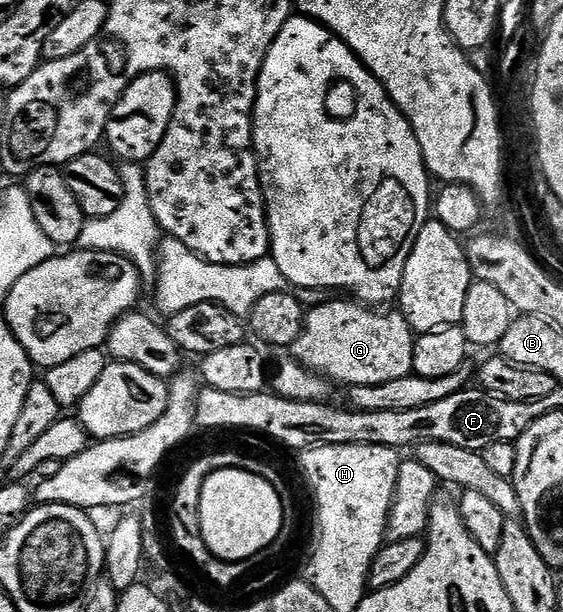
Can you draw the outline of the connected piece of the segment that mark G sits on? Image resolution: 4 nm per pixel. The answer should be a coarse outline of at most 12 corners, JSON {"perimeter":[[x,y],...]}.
{"perimeter":[[306,309],[290,355],[342,386],[415,370],[402,311]]}

